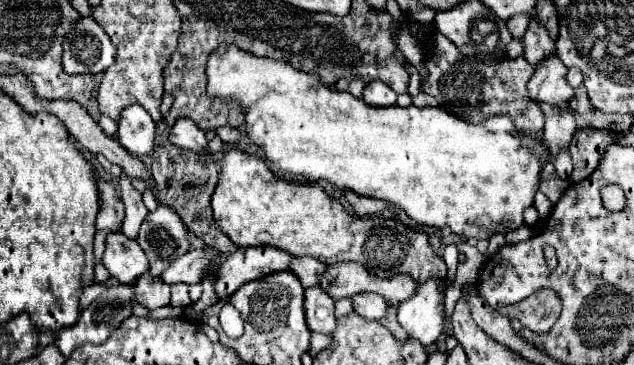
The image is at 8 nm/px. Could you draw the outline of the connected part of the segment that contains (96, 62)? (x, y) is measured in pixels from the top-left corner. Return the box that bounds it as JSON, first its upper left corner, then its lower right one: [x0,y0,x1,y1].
[62,16,116,74]

